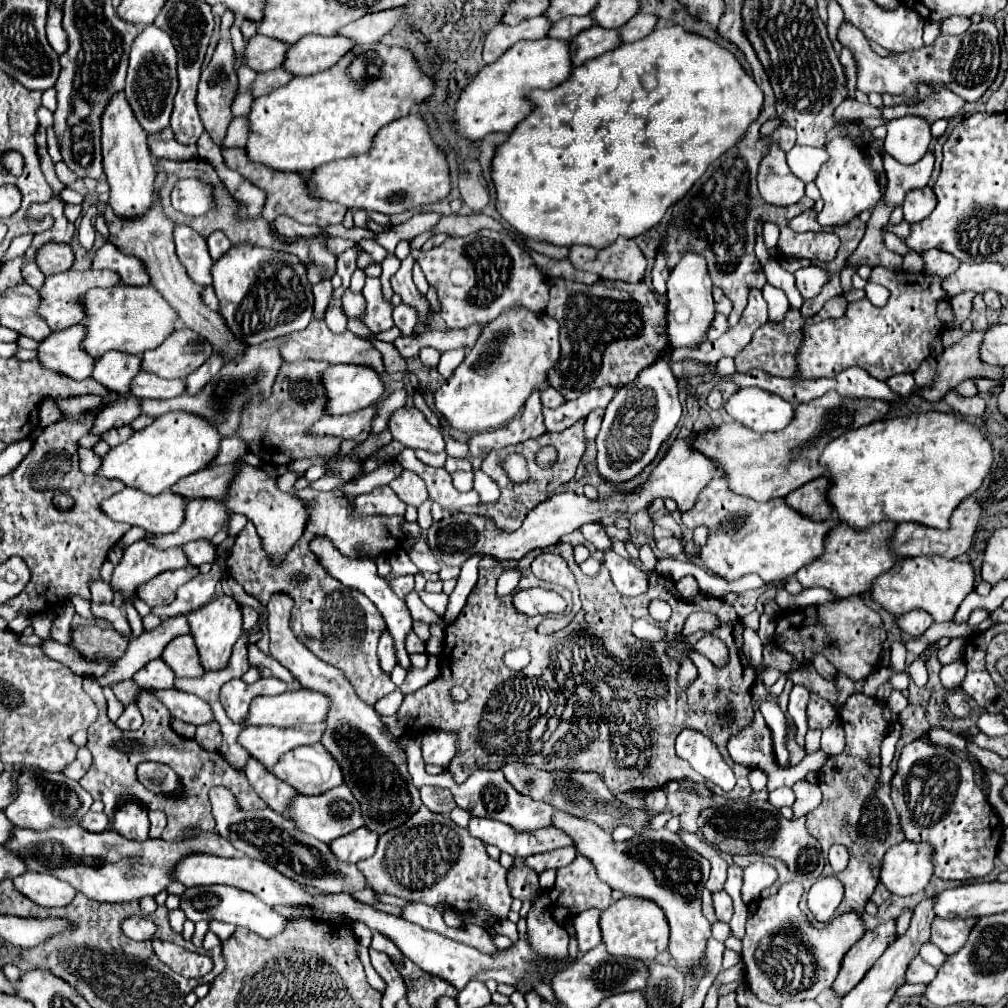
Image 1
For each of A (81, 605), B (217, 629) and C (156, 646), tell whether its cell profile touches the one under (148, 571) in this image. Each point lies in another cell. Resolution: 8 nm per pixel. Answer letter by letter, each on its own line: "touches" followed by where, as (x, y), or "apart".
A: apart
B: apart
C: apart

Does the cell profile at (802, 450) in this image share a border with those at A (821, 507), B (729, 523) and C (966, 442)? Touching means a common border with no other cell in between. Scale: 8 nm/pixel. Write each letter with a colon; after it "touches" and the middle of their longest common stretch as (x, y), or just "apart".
A: touches (805, 483)
B: touches (746, 495)
C: touches (843, 433)

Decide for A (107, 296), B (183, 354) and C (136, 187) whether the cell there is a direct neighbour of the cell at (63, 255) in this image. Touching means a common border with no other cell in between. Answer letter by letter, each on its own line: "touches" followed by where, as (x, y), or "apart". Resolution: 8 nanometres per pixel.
A: apart
B: apart
C: apart

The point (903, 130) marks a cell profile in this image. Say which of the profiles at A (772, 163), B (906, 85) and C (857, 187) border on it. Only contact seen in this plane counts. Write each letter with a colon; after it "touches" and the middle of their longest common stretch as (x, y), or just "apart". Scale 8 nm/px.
A: apart
B: apart
C: apart

